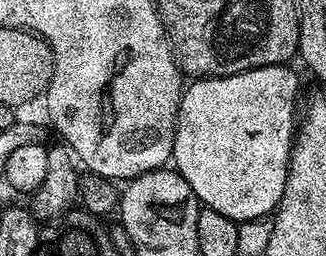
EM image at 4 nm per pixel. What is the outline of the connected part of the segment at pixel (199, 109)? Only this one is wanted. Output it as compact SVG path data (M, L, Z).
M273 64L263 68L253 68L247 72L237 72L231 76L211 76L209 78L198 78L193 81L194 84L185 89L182 93L182 101L178 107L178 124L174 128L174 154L172 157L173 167L186 179L188 186L198 196L199 201L205 207L216 210L235 222L260 218L261 216L270 216L275 211L284 194L284 186L288 178L290 169L290 152L294 148L296 139L296 120L294 124L294 115L298 112L298 76L286 64Z

